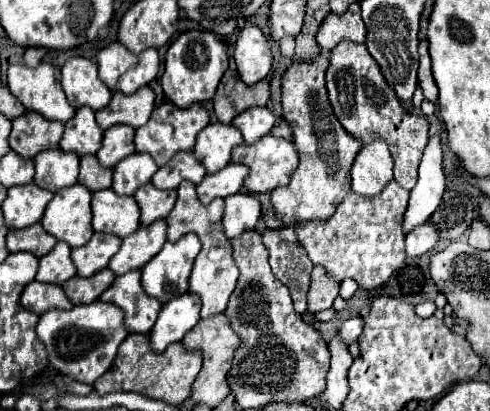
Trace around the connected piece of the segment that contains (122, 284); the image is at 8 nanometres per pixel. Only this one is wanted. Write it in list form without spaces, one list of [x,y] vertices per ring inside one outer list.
[[[131,270],[117,276],[115,282],[99,296],[103,302],[119,306],[125,314],[125,328],[129,334],[147,334],[157,320],[161,304],[147,296],[141,288],[141,272]]]

